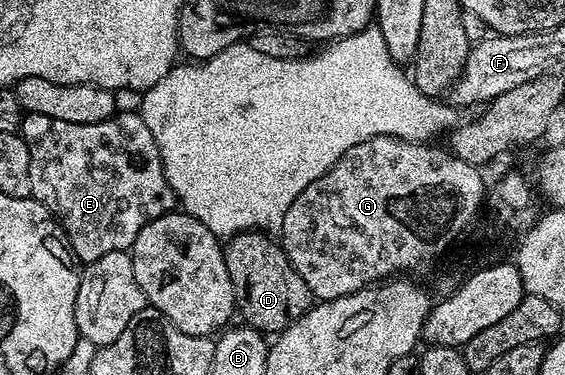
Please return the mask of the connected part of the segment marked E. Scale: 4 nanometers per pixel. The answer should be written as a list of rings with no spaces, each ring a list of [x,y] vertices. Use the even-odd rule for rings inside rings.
[[[118,111],[113,117],[104,119],[104,123],[64,123],[64,119],[48,119],[48,115],[26,113],[20,135],[30,156],[30,196],[45,207],[47,214],[56,218],[79,262],[104,259],[104,255],[112,251],[127,252],[148,222],[175,208],[176,198],[164,175],[156,139],[152,131],[148,131],[148,123],[144,123],[137,112]]]

